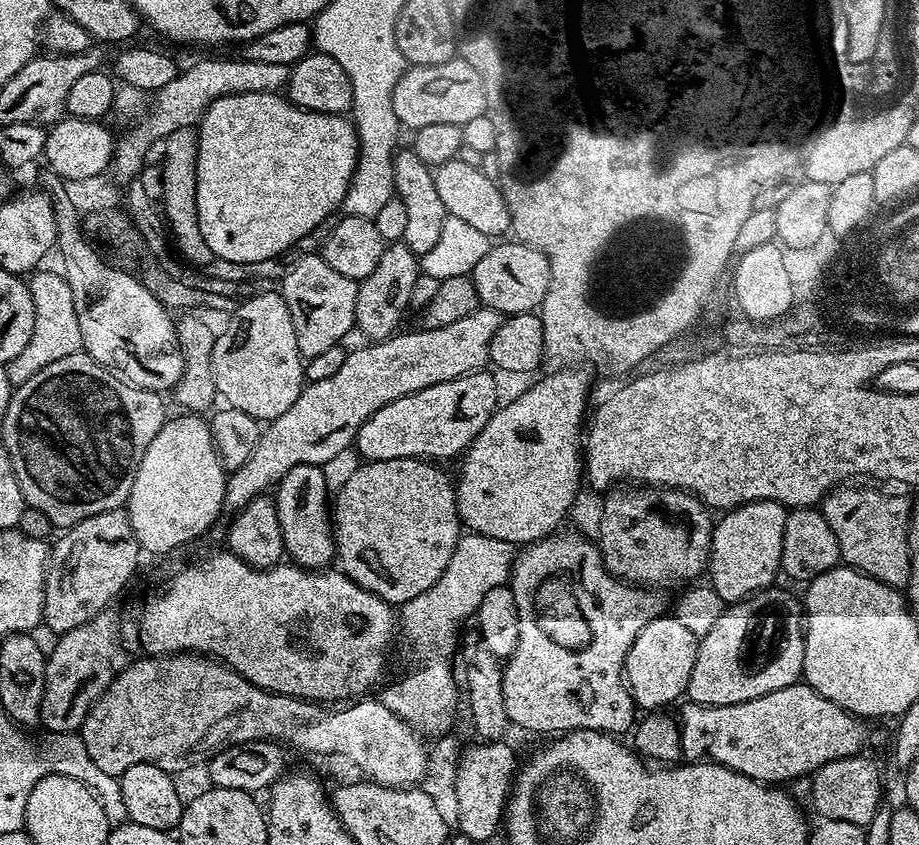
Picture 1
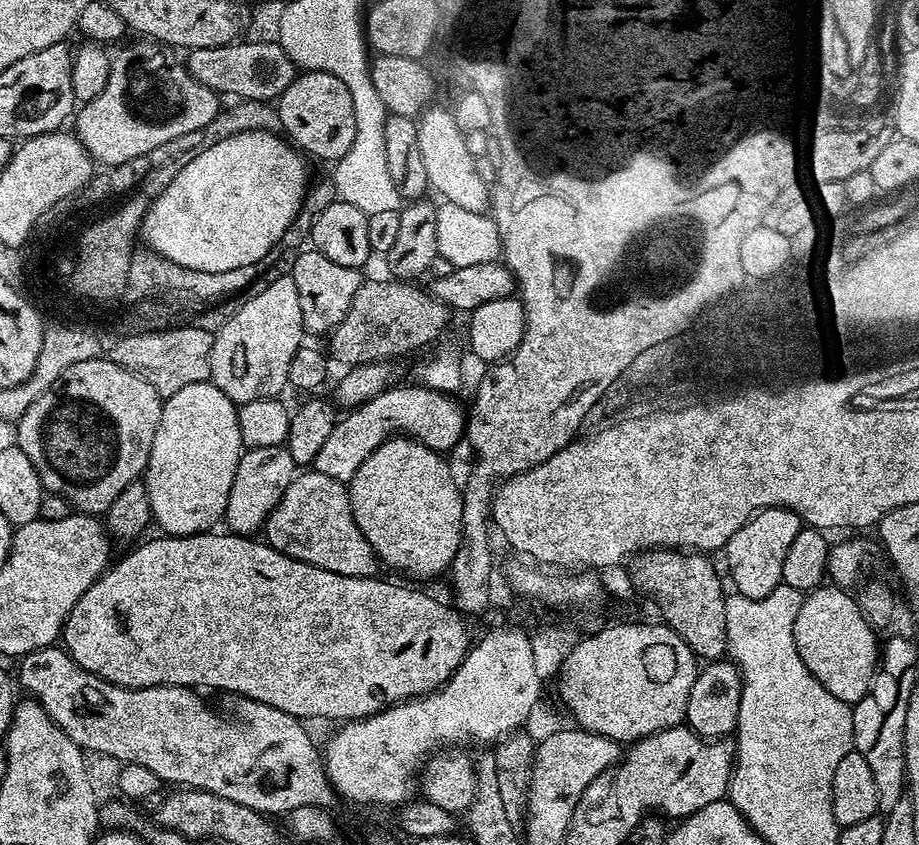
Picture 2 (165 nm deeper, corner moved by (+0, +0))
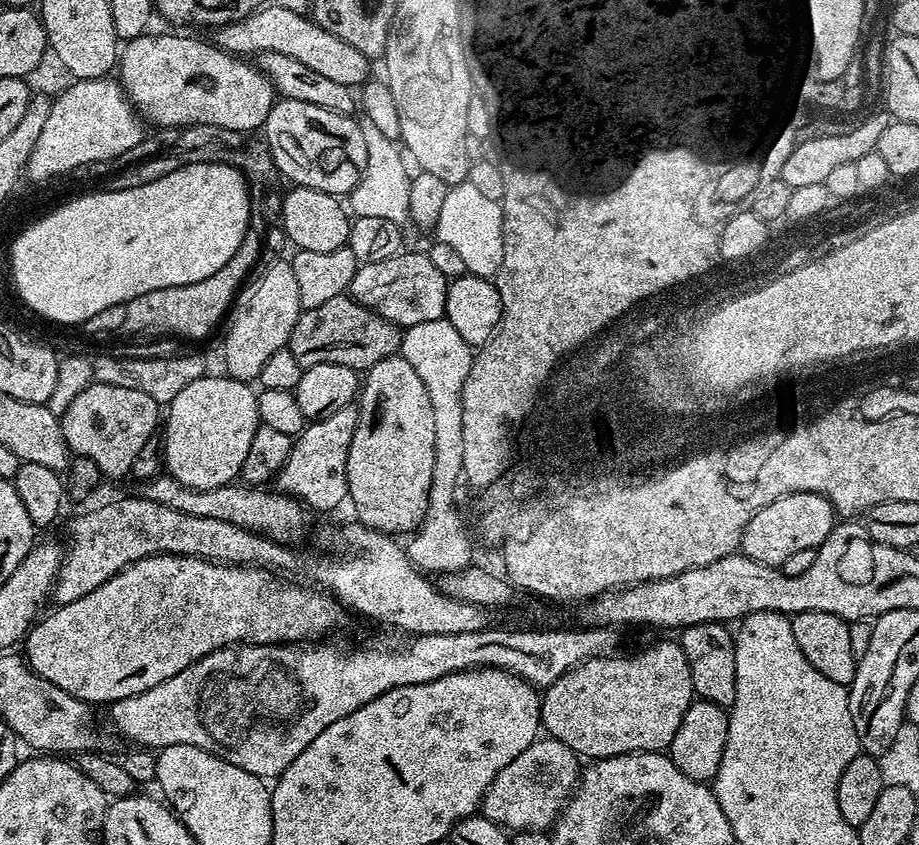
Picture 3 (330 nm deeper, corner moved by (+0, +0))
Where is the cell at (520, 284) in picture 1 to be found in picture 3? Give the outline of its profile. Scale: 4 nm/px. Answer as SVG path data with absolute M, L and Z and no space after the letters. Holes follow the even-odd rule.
M401 250L386 261L360 264L352 279L350 295L352 299L365 304L390 323L405 330L416 323L445 317L444 303L449 283L449 277L444 276L442 270L438 270L438 266L434 266L434 262L430 262L423 251Z

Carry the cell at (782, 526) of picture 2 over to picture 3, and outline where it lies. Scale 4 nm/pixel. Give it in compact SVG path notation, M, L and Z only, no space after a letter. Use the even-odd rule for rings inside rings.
M795 492L770 502L770 506L758 510L758 514L750 518L740 540L739 551L754 558L754 562L782 566L786 558L790 558L790 554L798 554L798 550L819 548L837 520L832 503L824 496L813 492Z

